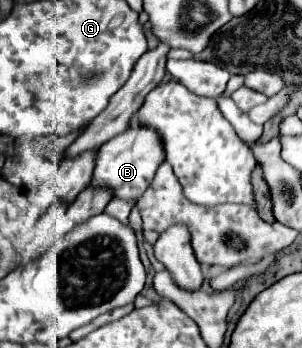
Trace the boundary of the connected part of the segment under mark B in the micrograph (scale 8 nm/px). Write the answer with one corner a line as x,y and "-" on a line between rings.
144,124
130,126
124,132
120,132
120,136
114,136
112,140
108,140
108,144
100,146
92,184
110,186
114,190
114,196
138,200
140,192
144,192
144,188
148,188
148,184
152,182
156,168
166,160
164,154
164,142
154,128

